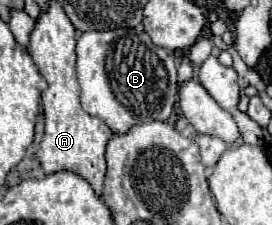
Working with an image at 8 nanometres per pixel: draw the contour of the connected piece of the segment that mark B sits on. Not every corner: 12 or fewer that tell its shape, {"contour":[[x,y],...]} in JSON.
{"contour":[[144,30],[84,32],[82,108],[112,132],[168,120],[174,58]]}

